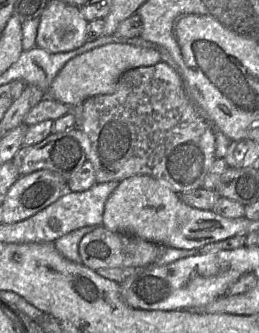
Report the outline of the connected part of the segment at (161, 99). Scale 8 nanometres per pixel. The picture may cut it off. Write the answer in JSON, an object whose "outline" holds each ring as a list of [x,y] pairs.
{"outline":[[[163,61],[152,66],[129,69],[122,74],[113,93],[94,95],[86,99],[82,103],[82,119],[76,127],[81,129],[88,136],[89,144],[87,160],[94,168],[96,183],[107,183],[110,181],[121,182],[135,175],[149,175],[166,184],[179,194],[202,188],[204,178],[216,159],[215,134],[211,128],[211,124],[189,98],[180,75]]]}

